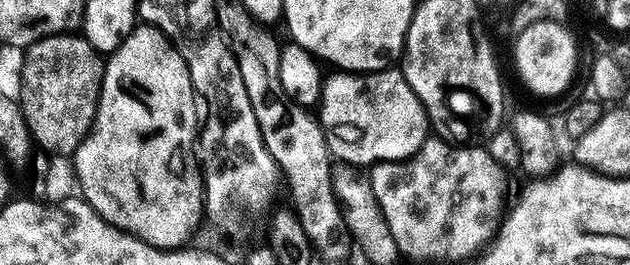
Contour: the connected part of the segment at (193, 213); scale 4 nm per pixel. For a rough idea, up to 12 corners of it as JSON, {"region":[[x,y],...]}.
{"region":[[161,29],[104,62],[76,178],[159,249],[205,216],[198,98]]}

